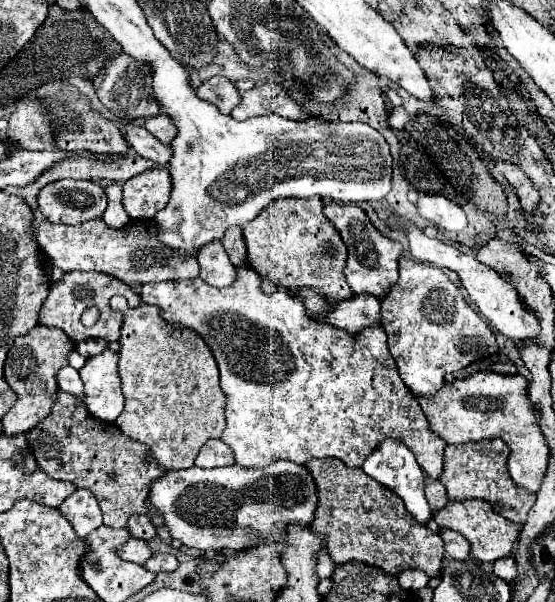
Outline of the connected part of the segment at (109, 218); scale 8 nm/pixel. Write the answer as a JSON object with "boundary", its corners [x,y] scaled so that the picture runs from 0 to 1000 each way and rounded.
{"boundary":[[[193,307],[189,317],[193,317],[193,327],[196,327],[196,341],[193,341],[193,350],[186,354],[182,364],[204,380],[218,380],[232,370],[232,357],[225,354],[225,347],[218,341],[222,314],[218,314],[218,307]]]}

